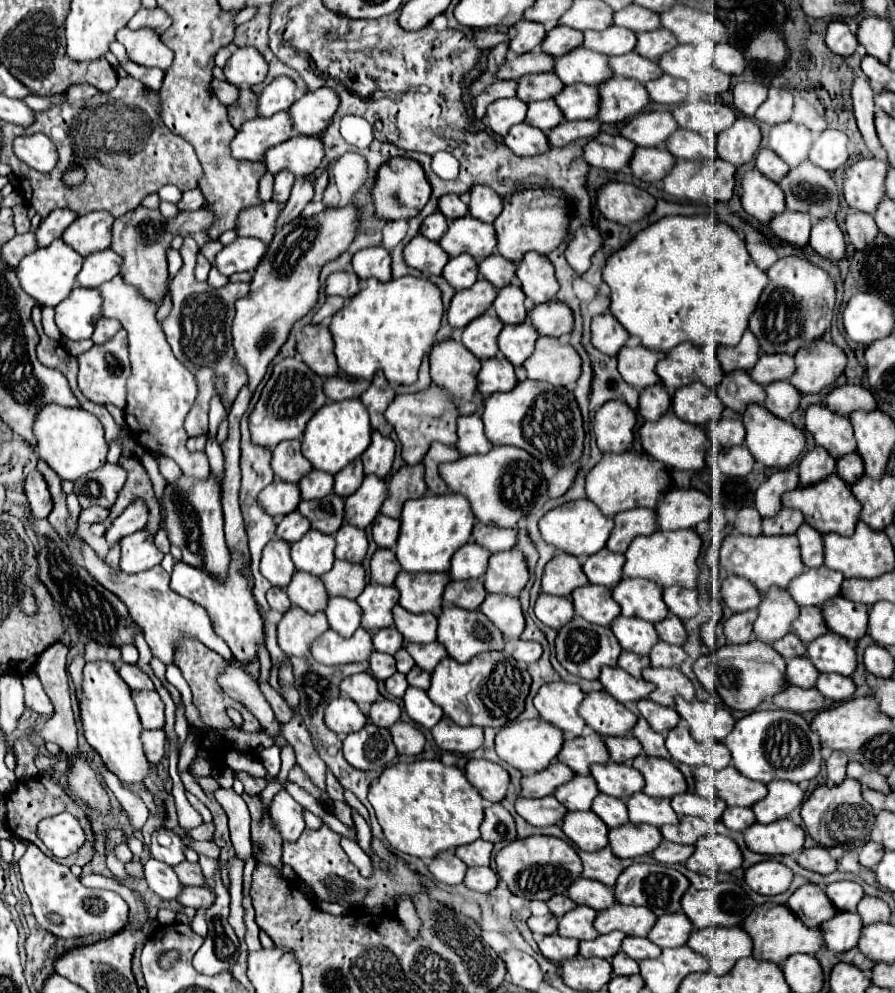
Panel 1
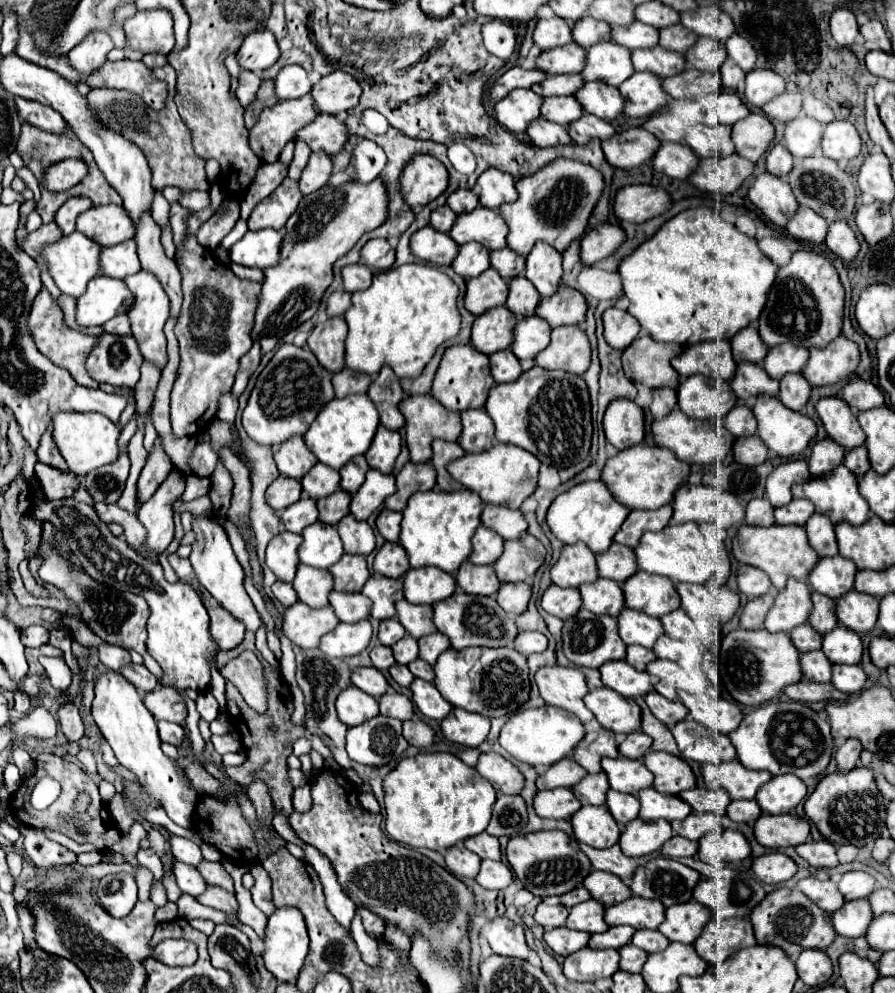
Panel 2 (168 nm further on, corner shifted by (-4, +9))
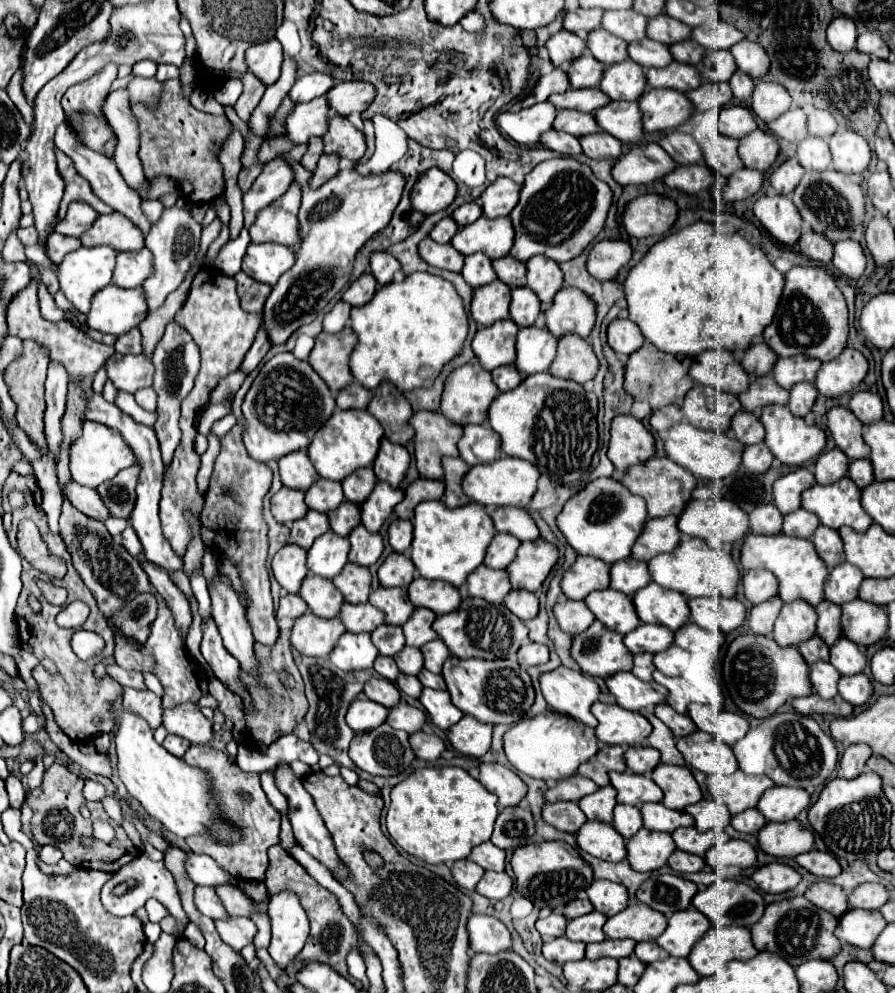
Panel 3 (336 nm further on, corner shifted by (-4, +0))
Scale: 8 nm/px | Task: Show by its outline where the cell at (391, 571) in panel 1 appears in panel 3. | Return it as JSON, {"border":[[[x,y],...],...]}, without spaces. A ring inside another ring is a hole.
{"border":[[[392,552],[384,564],[380,566],[378,570],[378,578],[380,578],[380,584],[384,588],[388,586],[408,586],[412,580],[414,580],[414,564],[412,560],[408,558],[408,554],[398,554],[398,552]]]}

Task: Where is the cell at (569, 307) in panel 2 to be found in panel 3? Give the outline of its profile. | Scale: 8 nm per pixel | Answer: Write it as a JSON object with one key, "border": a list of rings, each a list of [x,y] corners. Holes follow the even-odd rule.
{"border":[[[562,288],[554,296],[554,304],[544,312],[546,328],[552,336],[562,338],[566,334],[578,334],[588,338],[596,320],[594,302],[578,288]]]}

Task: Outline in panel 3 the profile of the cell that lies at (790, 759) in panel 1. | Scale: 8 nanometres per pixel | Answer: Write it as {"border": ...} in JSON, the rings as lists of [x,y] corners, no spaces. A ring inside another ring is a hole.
{"border":[[[798,712],[774,714],[760,726],[750,728],[748,734],[732,746],[734,756],[744,774],[764,774],[780,786],[816,788],[824,784],[838,764],[838,750],[830,736],[826,736],[816,720]]]}

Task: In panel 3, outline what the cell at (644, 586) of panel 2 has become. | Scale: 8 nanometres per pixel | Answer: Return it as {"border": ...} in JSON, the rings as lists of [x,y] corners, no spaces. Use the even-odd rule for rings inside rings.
{"border":[[[656,582],[638,590],[632,600],[636,606],[638,618],[646,624],[660,624],[670,630],[678,630],[690,618],[686,596],[674,590],[666,590]]]}

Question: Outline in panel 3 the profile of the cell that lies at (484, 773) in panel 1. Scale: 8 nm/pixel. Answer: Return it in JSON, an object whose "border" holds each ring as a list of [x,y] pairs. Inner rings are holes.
{"border":[[[480,764],[478,778],[492,794],[498,796],[500,806],[516,806],[524,796],[528,786],[520,780],[516,772],[502,764]]]}

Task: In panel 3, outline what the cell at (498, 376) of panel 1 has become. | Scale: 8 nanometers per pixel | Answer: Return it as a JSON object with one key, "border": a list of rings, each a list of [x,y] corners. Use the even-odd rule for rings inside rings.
{"border":[[[512,364],[500,366],[500,368],[492,370],[492,378],[494,378],[494,382],[496,382],[496,386],[498,386],[500,392],[508,392],[508,390],[516,388],[522,382],[516,366],[512,366]]]}

